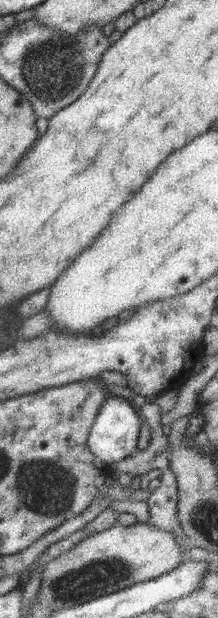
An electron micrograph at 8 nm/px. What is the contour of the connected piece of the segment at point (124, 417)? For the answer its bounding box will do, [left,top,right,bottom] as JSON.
[86,396,140,464]

